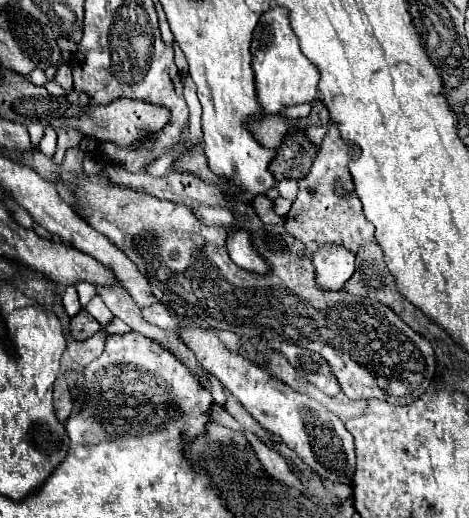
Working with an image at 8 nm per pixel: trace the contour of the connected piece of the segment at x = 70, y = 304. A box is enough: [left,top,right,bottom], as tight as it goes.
[64,287,82,317]

